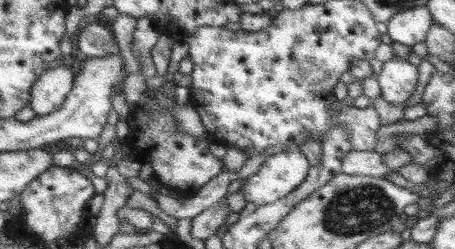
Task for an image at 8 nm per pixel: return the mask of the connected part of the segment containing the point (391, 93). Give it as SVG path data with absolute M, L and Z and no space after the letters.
M395 57L384 64L384 70L378 78L383 88L384 97L394 105L404 106L405 102L417 90L417 84L419 84L419 68L413 66L408 59L403 60L403 58Z

